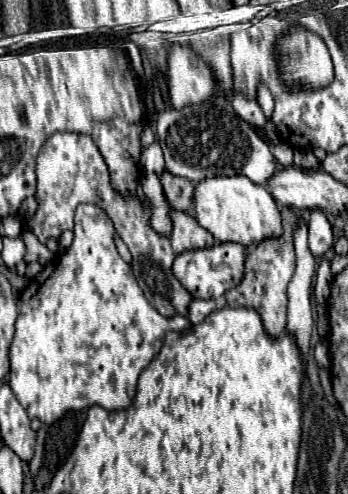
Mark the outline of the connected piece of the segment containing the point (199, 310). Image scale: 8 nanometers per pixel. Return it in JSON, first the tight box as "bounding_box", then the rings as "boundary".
{"bounding_box":[186,300,216,324],"boundary":[[[192,300],[190,304],[188,304],[188,314],[186,314],[186,318],[192,322],[192,324],[196,324],[196,322],[202,322],[210,312],[214,312],[216,310],[216,304],[214,304],[214,300]]]}

